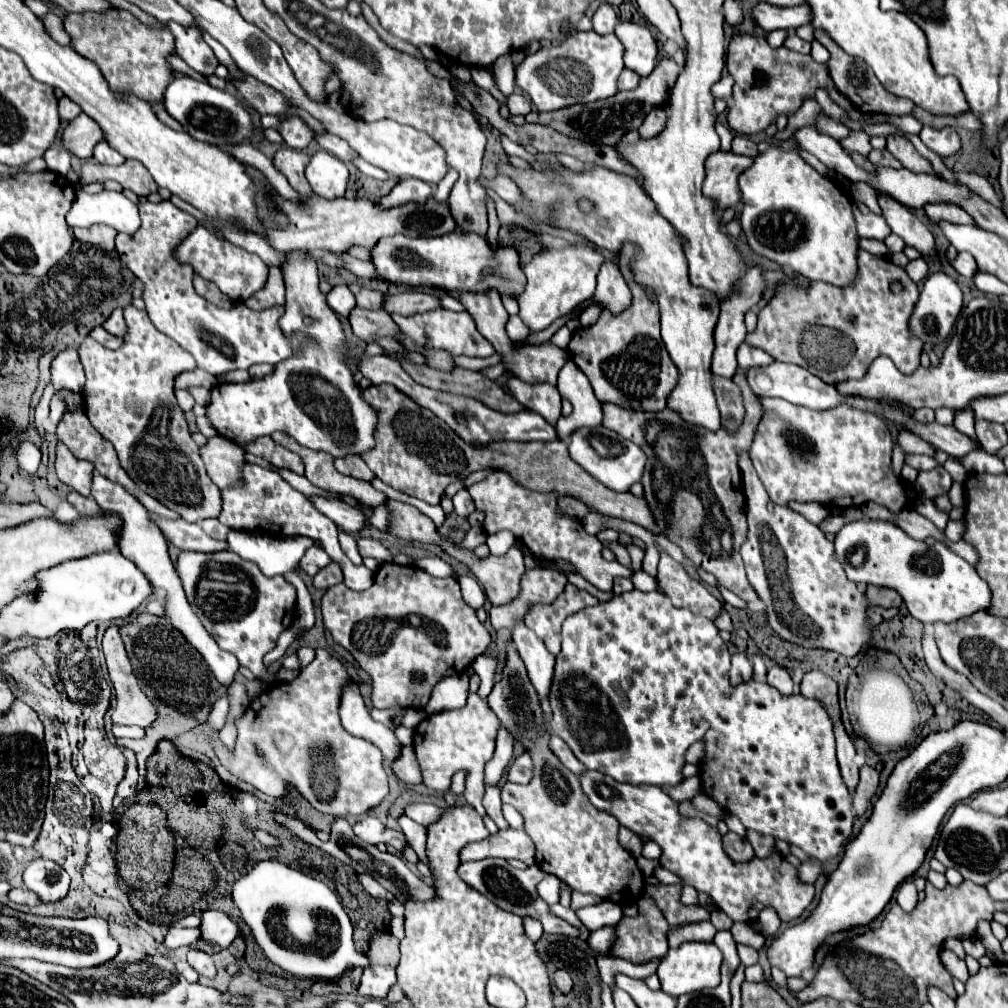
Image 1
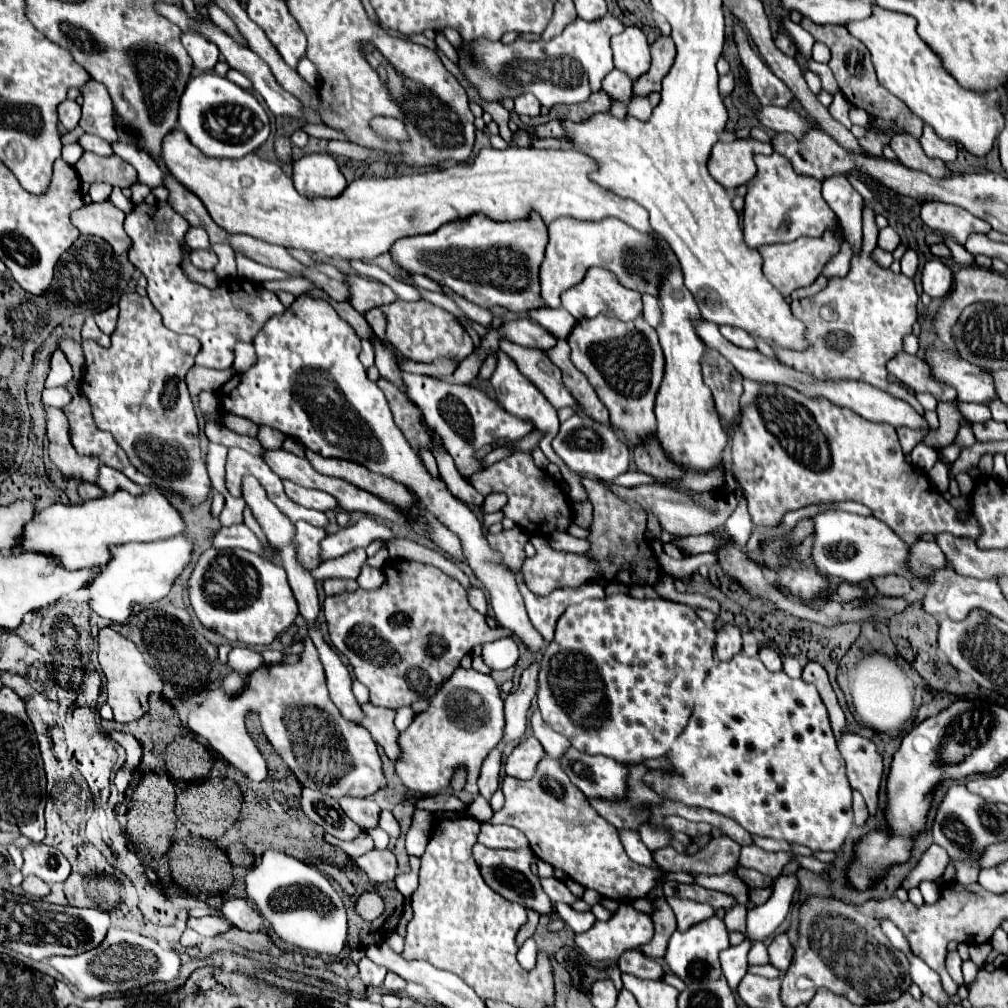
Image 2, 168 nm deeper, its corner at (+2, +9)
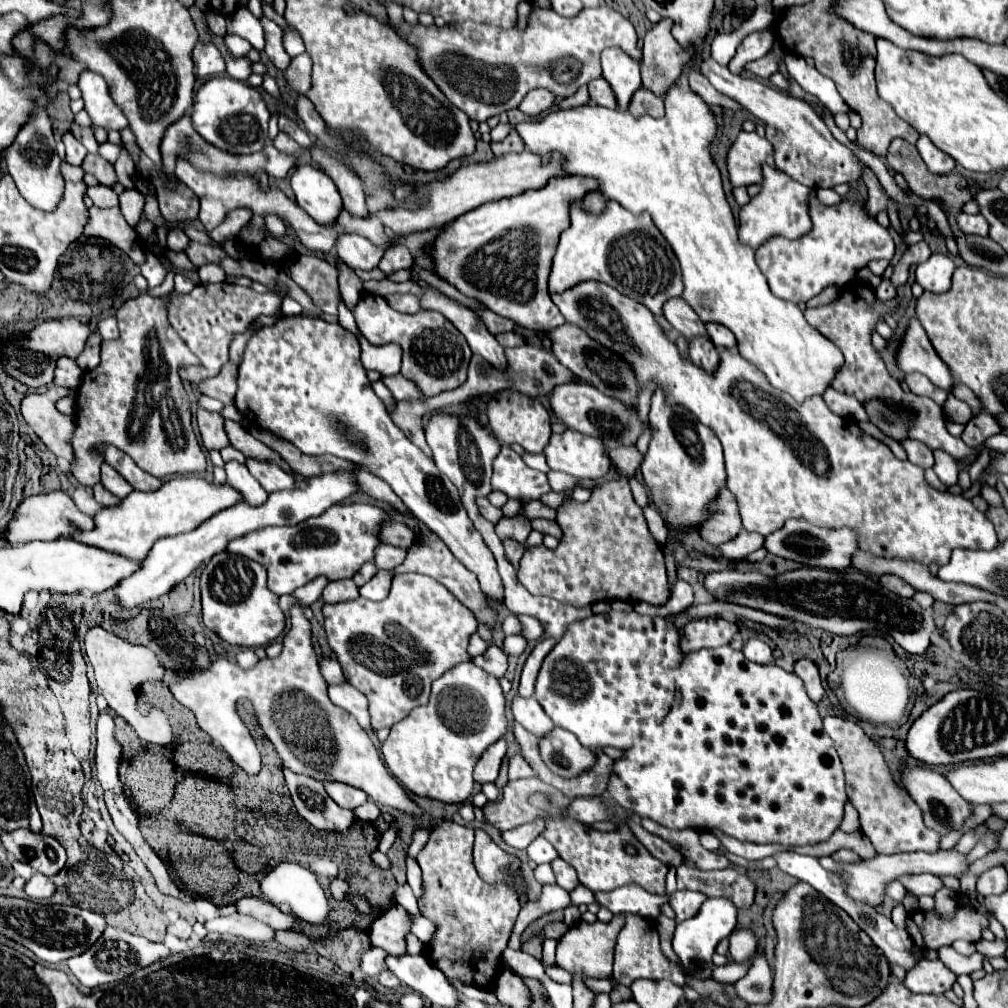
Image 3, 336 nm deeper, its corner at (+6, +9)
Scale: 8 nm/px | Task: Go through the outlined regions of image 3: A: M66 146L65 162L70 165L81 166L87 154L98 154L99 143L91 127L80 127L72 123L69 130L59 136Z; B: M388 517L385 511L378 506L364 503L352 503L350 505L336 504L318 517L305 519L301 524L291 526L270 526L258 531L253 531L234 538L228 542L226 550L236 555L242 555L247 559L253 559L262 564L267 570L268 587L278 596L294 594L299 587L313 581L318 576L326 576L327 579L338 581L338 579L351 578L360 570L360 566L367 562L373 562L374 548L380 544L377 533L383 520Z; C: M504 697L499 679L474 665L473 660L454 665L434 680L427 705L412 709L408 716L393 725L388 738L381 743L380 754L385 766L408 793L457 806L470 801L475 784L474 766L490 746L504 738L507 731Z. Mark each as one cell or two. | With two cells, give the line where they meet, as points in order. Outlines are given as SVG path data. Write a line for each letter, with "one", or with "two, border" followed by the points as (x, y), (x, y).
A: two, border (70, 128), (78, 141), (87, 153)
B: one
C: one

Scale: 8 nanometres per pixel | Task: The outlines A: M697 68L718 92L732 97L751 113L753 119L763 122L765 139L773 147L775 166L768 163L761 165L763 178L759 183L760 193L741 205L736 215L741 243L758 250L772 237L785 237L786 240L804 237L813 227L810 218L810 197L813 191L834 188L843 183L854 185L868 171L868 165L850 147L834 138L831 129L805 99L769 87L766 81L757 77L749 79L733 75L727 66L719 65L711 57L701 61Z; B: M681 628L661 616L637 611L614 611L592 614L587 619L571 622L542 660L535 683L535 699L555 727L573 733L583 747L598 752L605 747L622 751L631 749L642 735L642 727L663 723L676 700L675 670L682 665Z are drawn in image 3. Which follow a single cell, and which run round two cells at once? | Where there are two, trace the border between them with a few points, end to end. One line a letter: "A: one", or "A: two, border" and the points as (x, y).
A: two, border (774, 166), (792, 179), (814, 190)
B: one

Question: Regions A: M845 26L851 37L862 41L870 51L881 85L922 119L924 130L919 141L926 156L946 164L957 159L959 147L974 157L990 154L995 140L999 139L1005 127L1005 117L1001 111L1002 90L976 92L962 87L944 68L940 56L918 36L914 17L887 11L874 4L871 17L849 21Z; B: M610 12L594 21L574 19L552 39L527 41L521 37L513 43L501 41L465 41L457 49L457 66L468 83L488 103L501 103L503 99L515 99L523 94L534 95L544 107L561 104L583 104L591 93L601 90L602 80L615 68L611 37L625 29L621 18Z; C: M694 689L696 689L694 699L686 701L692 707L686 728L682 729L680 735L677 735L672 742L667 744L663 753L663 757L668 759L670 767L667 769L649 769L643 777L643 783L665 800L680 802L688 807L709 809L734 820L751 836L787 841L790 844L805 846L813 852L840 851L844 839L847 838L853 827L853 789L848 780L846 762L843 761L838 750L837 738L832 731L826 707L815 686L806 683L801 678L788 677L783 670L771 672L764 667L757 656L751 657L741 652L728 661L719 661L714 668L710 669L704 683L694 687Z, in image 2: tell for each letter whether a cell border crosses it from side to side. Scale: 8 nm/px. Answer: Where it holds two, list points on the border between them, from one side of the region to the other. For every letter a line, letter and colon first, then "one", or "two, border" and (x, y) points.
A: two, border (924, 125), (927, 124), (940, 137), (951, 140), (959, 146)
B: one
C: one

